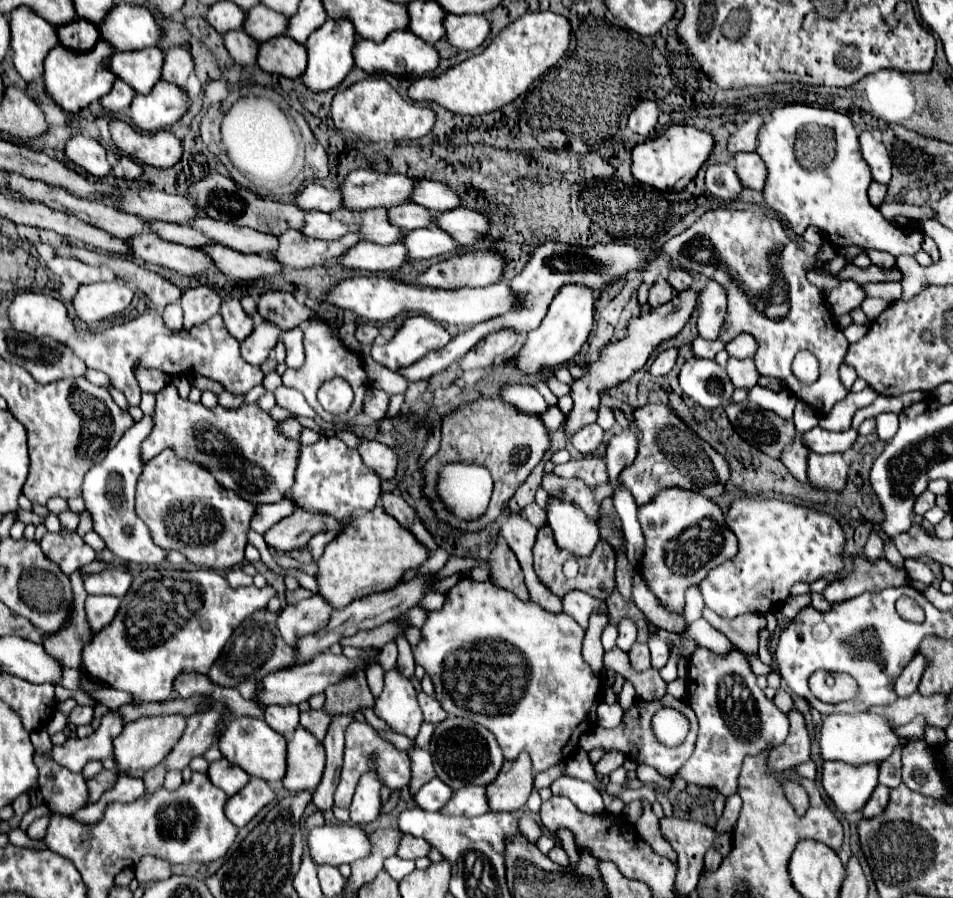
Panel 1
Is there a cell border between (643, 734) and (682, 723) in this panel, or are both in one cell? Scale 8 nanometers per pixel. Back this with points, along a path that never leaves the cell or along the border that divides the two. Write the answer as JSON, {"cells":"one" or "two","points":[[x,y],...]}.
{"cells":"two","points":[[653,717],[653,729],[655,730],[658,740],[660,740],[660,742],[663,742],[666,746],[676,746]]}

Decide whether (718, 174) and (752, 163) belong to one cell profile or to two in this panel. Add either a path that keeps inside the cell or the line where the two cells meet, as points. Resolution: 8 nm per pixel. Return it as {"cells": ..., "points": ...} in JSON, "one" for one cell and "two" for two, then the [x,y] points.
{"cells":"two","points":[[733,162],[736,169],[736,174],[740,177],[740,180],[742,181],[742,184],[745,187]]}

